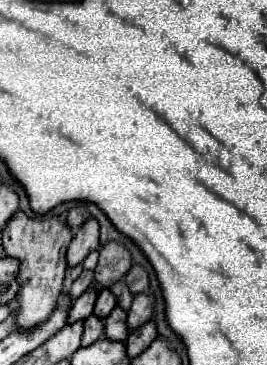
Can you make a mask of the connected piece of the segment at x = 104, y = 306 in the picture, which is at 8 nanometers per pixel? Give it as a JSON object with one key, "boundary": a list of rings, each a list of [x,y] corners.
{"boundary":[[[102,289],[100,295],[98,295],[98,299],[96,299],[96,305],[94,305],[94,311],[92,313],[98,319],[104,319],[114,307],[116,307],[116,297],[112,295],[110,289]]]}

